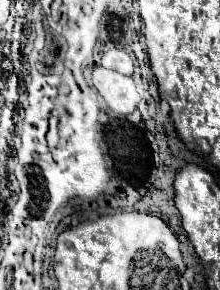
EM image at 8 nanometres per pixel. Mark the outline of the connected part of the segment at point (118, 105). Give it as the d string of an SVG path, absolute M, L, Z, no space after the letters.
M97 68L93 72L93 84L105 96L105 102L113 112L131 114L141 100L137 94L133 78L121 76L113 70Z

